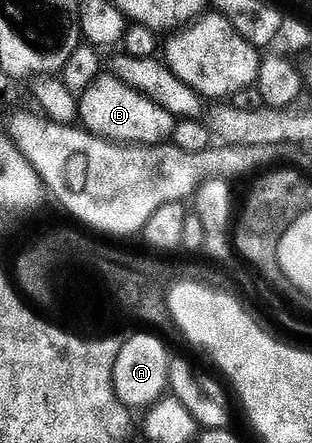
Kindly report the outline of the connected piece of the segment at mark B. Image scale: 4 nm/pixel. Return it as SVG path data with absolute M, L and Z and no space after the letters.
M111 72L101 73L100 78L86 92L79 95L80 117L83 129L103 138L105 142L131 144L133 147L158 146L167 143L172 129L177 124L170 112L150 101L145 94L138 92Z

